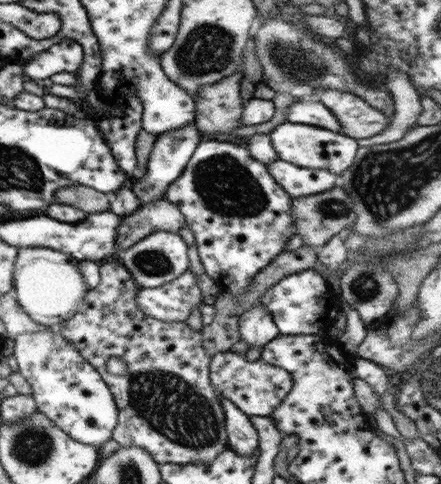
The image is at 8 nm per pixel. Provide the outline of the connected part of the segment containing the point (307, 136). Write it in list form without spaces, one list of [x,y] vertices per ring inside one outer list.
[[[284,122],[268,135],[278,158],[289,164],[299,165],[300,168],[328,170],[339,177],[352,167],[356,153],[359,152],[358,142],[354,138],[328,131],[324,128],[308,124],[293,124]]]

